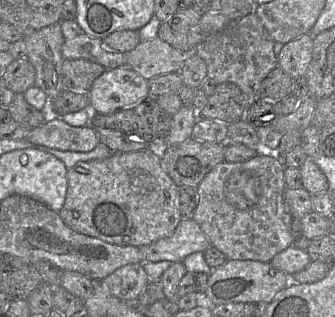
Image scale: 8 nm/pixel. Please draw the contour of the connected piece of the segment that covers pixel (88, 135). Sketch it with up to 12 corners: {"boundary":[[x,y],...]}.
{"boundary":[[56,115],[30,130],[35,146],[74,152],[99,143],[91,126]]}

